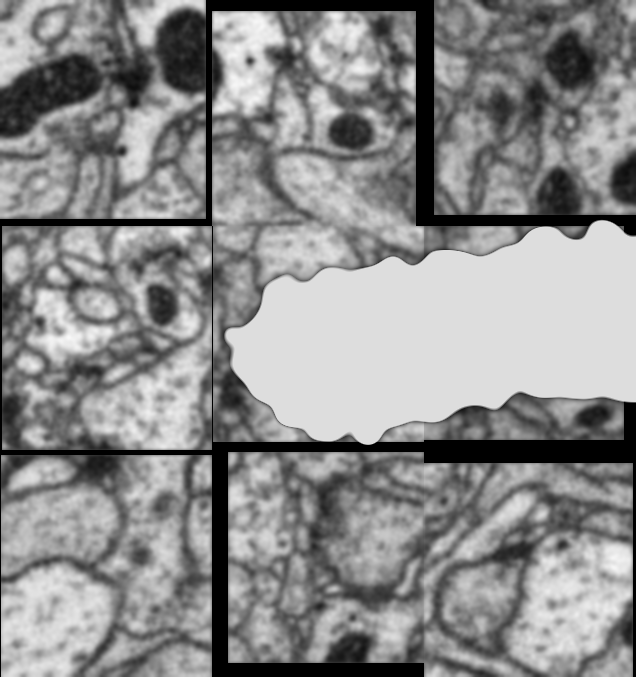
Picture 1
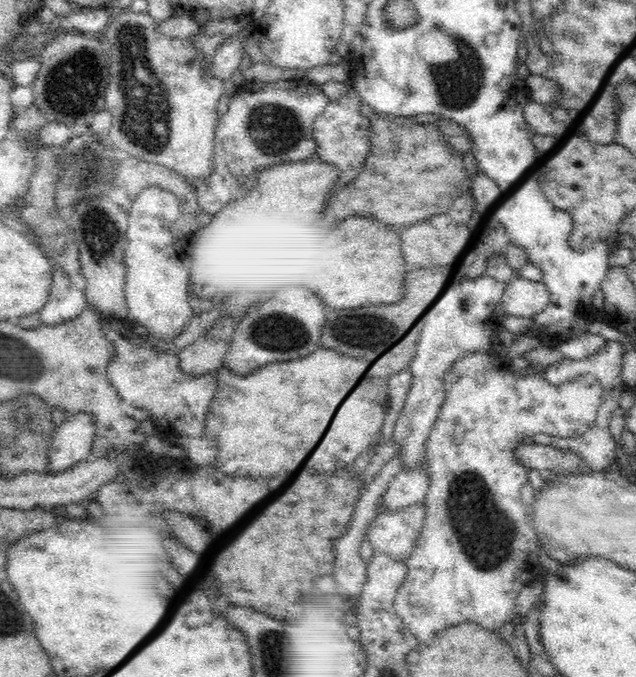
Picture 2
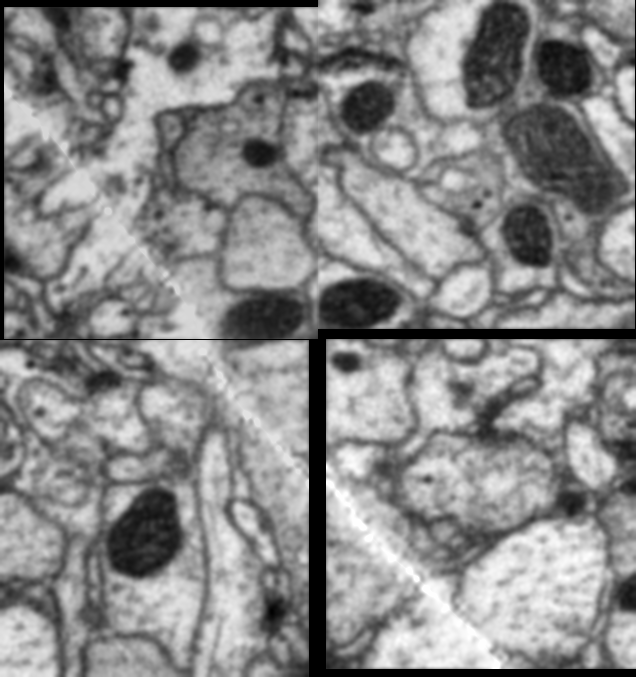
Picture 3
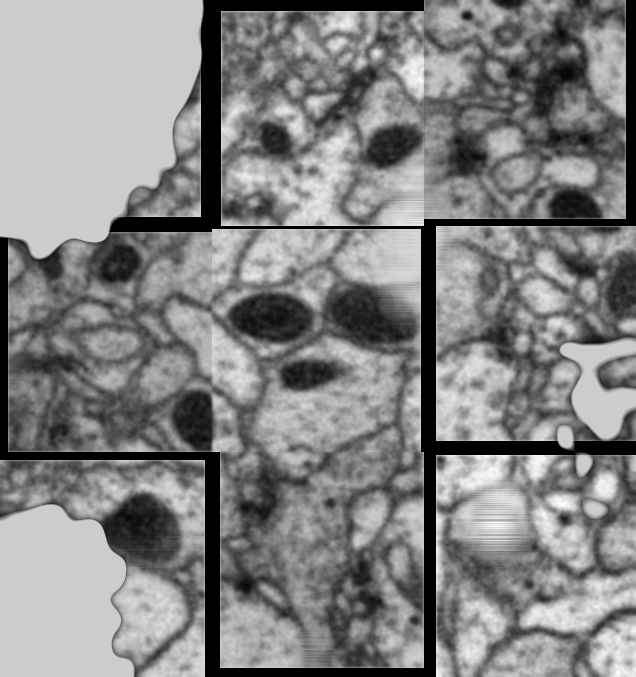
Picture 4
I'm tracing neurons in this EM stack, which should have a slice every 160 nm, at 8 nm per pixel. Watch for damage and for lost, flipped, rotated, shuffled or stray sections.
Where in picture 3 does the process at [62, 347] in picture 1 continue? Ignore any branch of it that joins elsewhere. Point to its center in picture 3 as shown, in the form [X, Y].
[183, 50]

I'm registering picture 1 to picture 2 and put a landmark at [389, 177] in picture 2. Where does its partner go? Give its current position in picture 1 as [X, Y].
[250, 178]

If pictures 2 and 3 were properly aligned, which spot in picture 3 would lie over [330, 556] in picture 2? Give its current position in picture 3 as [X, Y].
[290, 573]

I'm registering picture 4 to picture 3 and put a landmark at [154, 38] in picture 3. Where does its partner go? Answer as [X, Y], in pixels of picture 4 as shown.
[468, 31]

